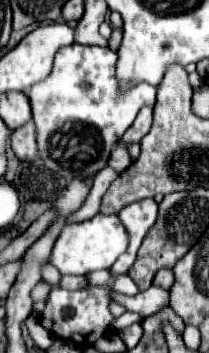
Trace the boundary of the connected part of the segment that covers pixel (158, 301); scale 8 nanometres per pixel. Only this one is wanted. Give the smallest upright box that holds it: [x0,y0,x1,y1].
[113,286,169,318]

